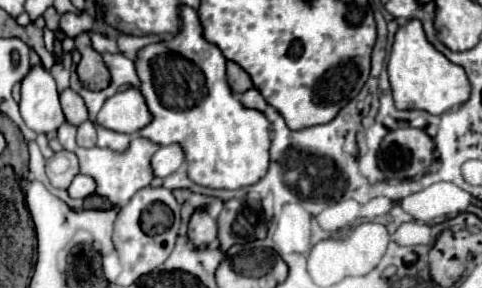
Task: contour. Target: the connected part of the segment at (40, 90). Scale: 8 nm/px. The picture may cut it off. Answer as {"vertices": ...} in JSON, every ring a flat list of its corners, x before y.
{"vertices":[[33,66,21,82,19,106,25,124,37,134,55,132,65,122,55,80,43,66]]}

